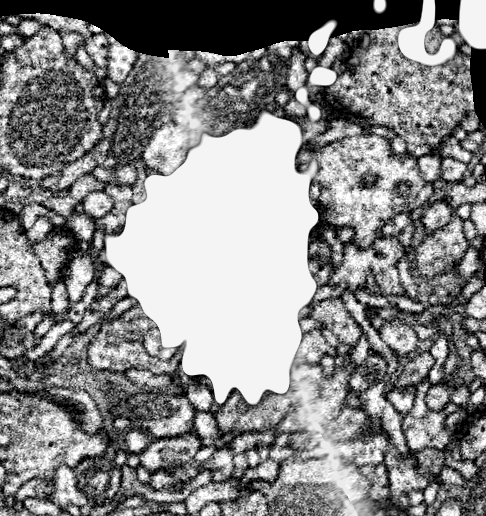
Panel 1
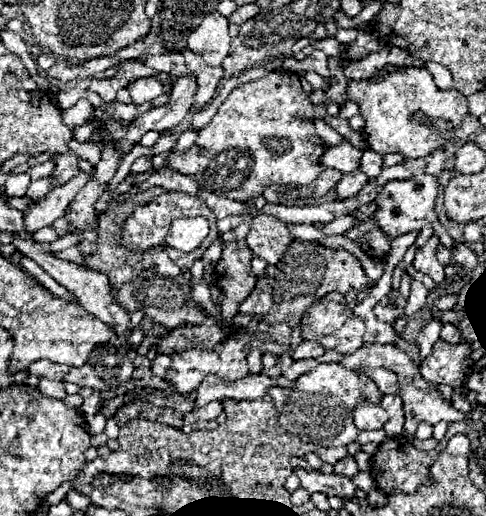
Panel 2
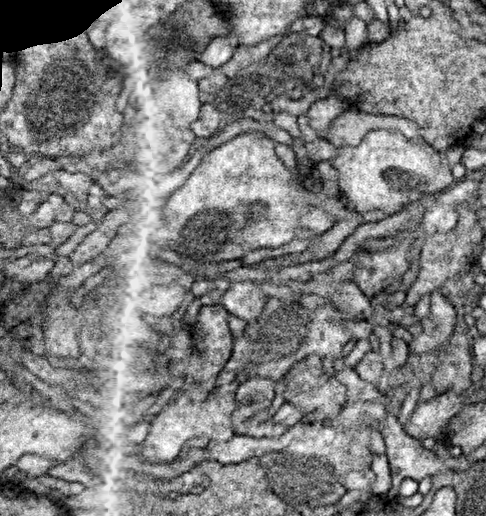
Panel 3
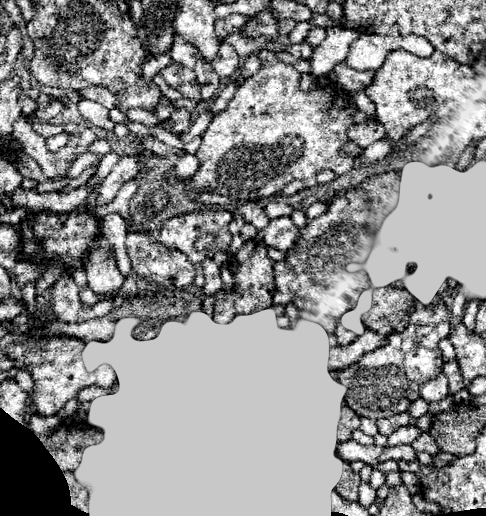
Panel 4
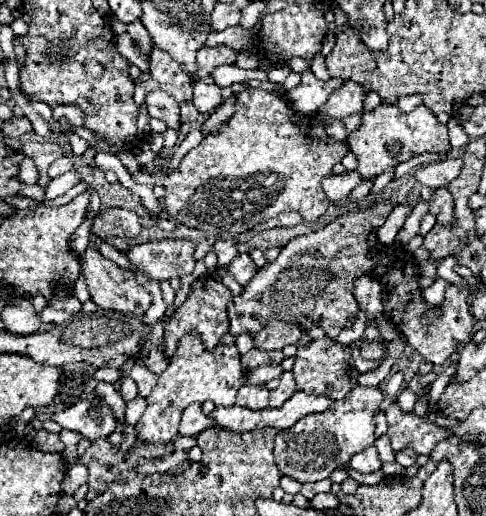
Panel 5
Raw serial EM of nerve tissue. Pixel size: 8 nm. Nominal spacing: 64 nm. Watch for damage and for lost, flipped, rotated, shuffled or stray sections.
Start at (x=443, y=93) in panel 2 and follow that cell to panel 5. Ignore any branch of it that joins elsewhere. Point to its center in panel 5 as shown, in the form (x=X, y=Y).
(x=388, y=137)

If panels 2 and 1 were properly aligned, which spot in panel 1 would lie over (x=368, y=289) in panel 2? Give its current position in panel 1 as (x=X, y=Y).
(x=343, y=363)

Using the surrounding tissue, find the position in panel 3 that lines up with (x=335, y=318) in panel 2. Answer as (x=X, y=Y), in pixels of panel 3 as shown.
(x=316, y=378)

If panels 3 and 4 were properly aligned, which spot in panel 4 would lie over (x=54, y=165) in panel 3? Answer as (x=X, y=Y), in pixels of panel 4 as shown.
(x=77, y=96)

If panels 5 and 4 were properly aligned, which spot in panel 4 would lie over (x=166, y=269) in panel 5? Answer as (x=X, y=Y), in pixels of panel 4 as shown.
(x=205, y=241)

